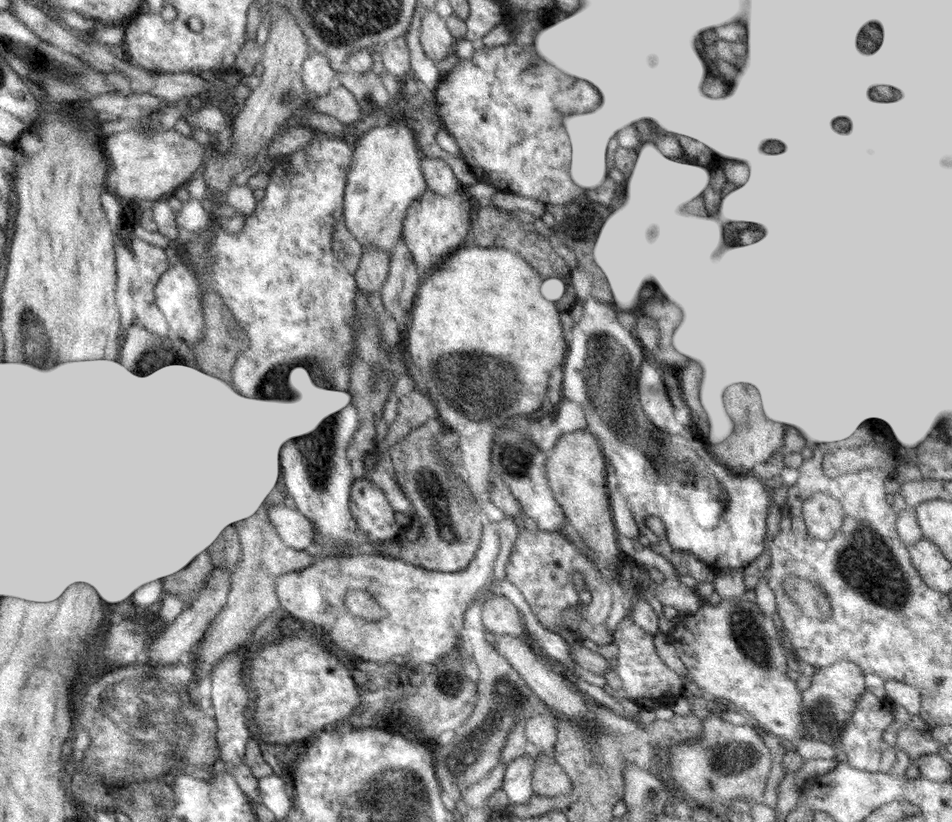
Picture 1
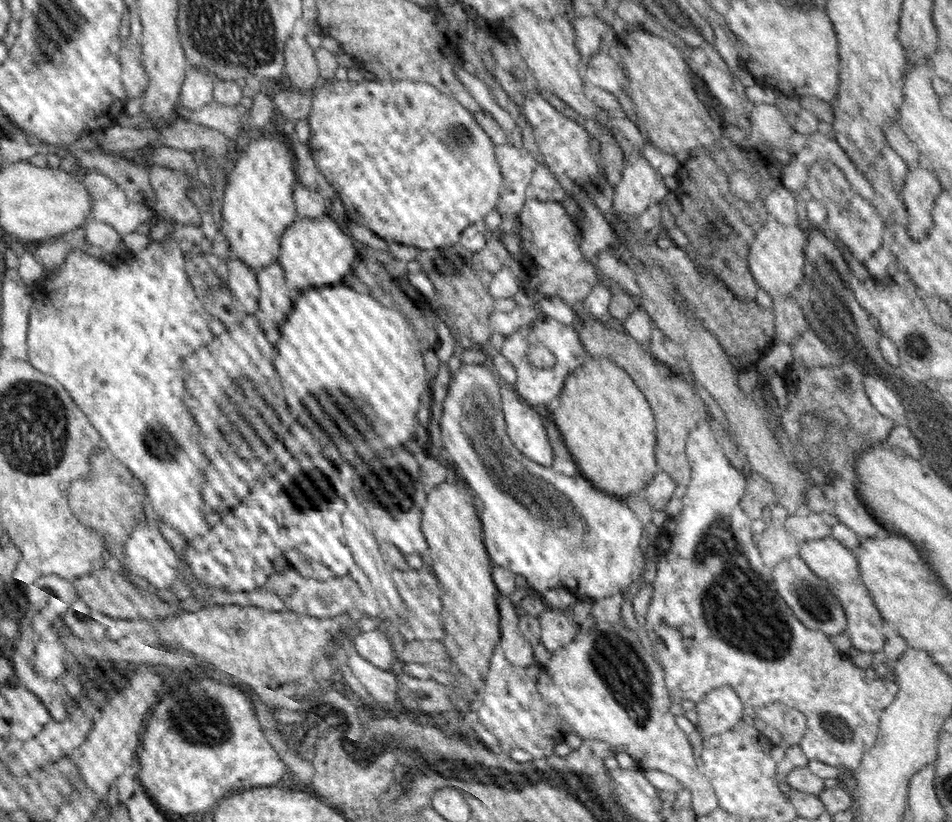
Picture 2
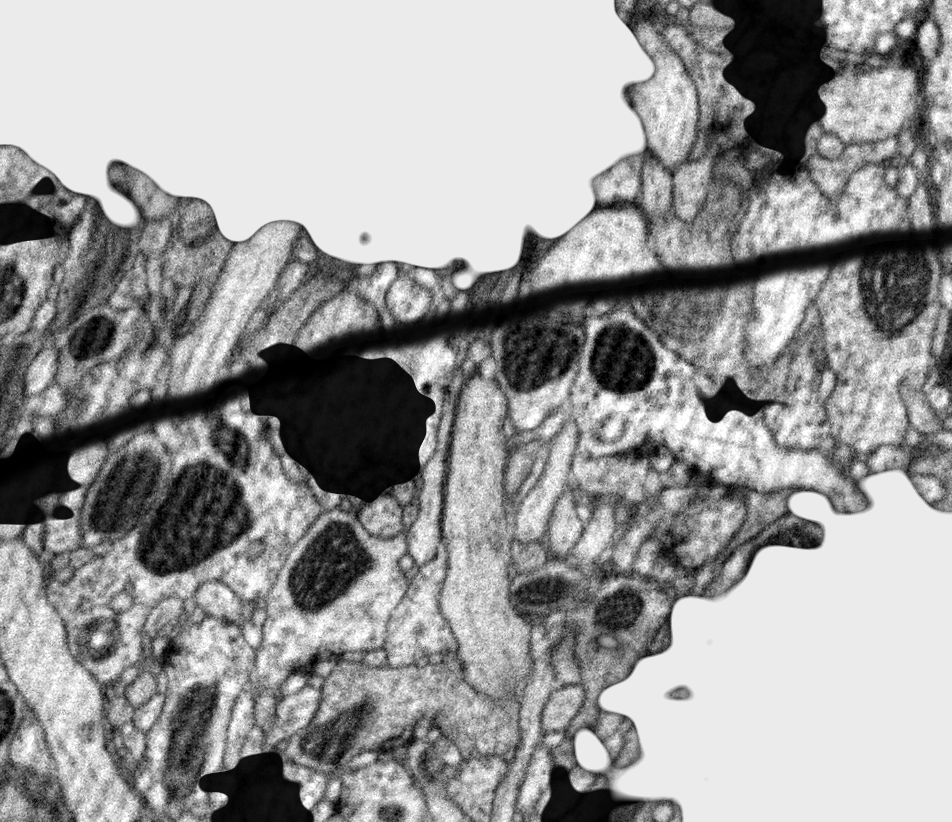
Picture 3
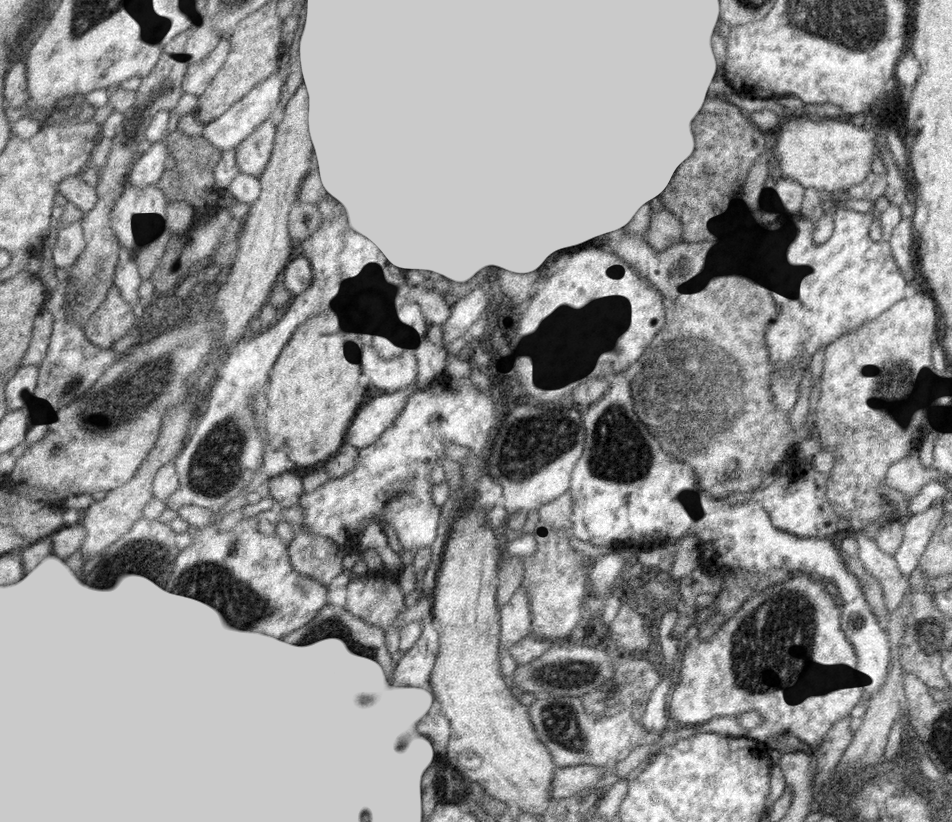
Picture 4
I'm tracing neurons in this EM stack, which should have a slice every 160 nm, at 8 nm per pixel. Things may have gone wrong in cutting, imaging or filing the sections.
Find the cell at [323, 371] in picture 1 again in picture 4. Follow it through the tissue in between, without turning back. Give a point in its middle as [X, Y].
[821, 292]

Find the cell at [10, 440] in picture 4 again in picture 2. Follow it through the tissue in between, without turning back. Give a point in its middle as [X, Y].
[885, 400]

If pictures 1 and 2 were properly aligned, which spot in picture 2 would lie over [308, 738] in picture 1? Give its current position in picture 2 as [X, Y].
[221, 802]

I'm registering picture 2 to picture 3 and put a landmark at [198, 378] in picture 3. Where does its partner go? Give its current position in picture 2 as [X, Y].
[742, 422]

